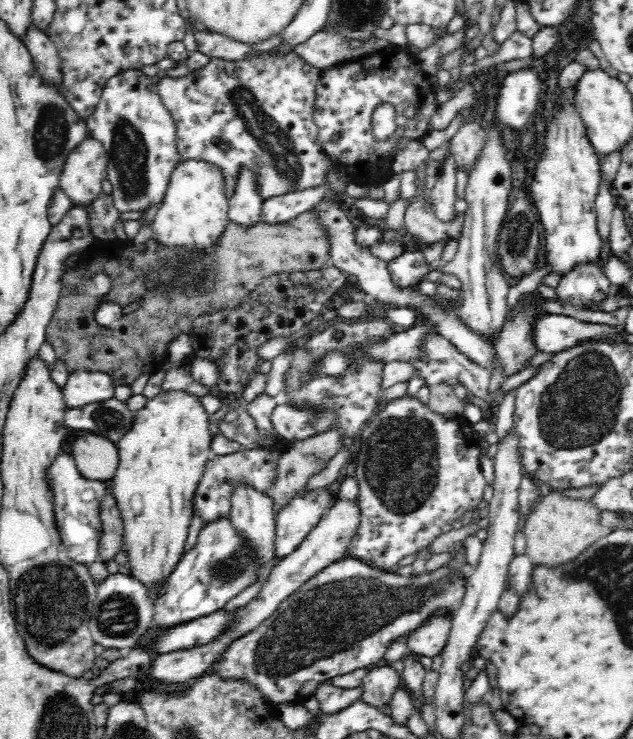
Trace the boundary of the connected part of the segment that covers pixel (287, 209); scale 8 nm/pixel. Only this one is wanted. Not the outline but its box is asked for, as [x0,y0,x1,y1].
[260,182,333,224]

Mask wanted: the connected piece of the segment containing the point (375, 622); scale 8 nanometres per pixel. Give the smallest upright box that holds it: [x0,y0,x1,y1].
[213,556,467,704]

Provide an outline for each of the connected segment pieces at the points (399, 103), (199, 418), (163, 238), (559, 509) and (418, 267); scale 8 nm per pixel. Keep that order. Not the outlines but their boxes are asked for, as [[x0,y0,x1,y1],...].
[[313,44,438,185],[112,390,214,599],[153,160,229,247],[523,489,610,564],[388,248,430,288]]

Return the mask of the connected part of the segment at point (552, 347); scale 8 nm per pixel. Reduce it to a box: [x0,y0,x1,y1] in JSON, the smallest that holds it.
[532,309,617,352]

